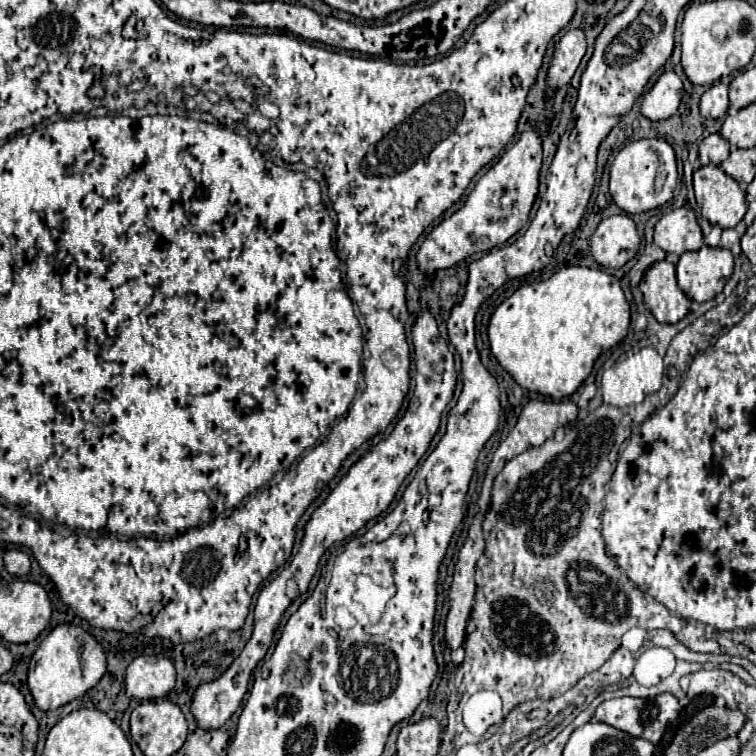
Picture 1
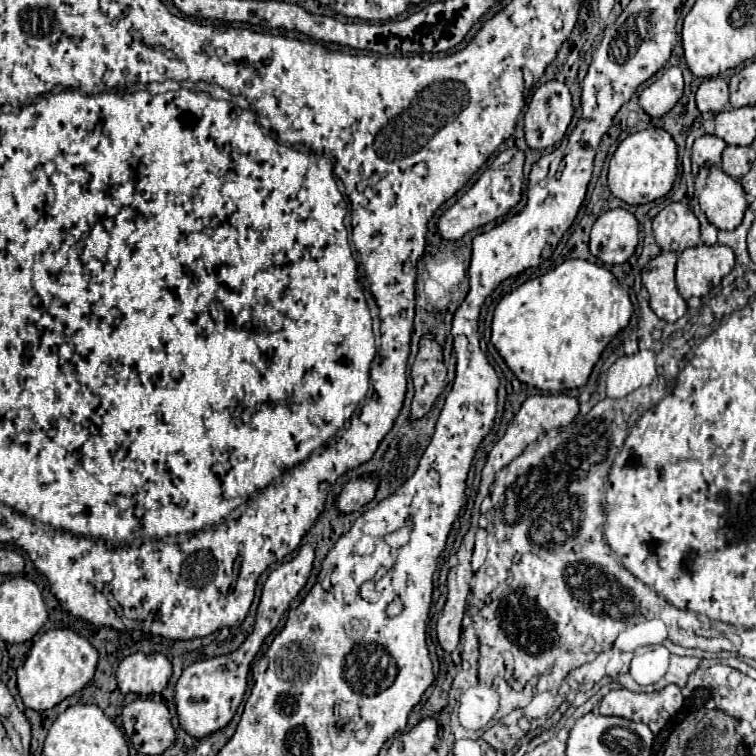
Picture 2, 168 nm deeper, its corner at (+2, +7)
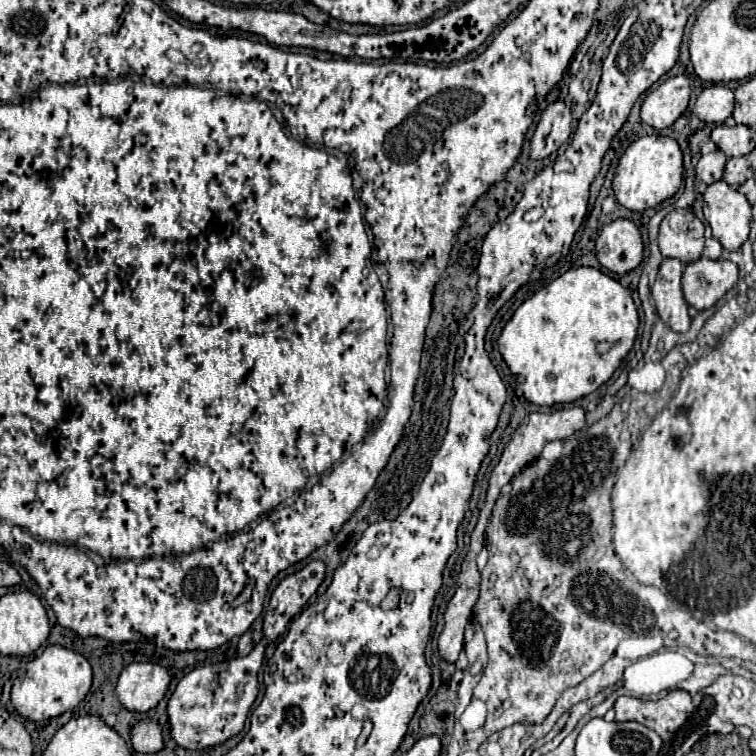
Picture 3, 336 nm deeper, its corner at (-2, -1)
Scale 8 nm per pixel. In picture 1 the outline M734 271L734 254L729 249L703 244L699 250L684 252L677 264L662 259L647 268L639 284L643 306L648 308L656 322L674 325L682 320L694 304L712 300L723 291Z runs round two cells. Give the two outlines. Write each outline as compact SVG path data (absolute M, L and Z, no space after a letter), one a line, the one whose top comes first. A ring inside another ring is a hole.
M703 244L699 250L684 252L676 264L678 286L693 304L712 300L723 291L725 283L734 271L734 254L729 249Z
M662 259L647 268L639 284L643 306L648 308L656 322L674 325L682 320L694 304L678 286L676 265Z

